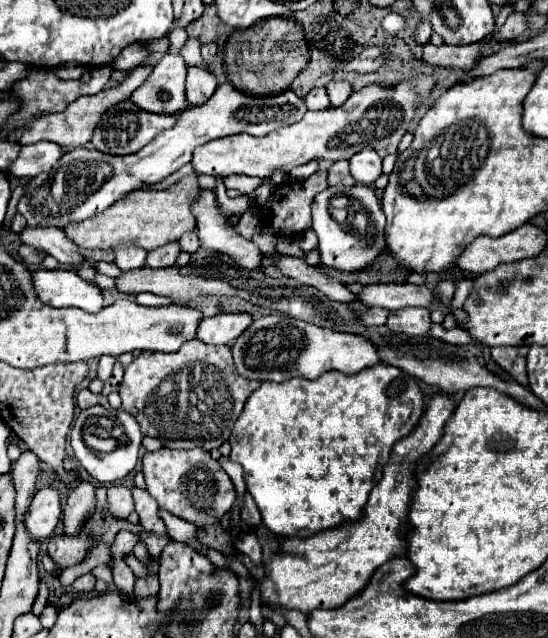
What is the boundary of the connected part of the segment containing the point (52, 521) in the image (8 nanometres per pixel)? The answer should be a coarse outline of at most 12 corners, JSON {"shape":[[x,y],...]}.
{"shape":[[41,487],[25,513],[27,533],[49,539],[63,513],[61,491]]}

